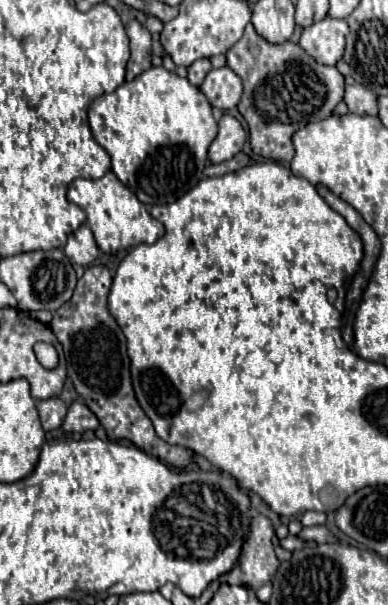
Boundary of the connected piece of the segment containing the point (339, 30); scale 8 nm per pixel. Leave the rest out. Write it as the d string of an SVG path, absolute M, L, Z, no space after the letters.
M326 16L320 22L304 28L300 46L306 54L310 54L318 64L336 64L344 56L348 24L346 20L336 20Z

